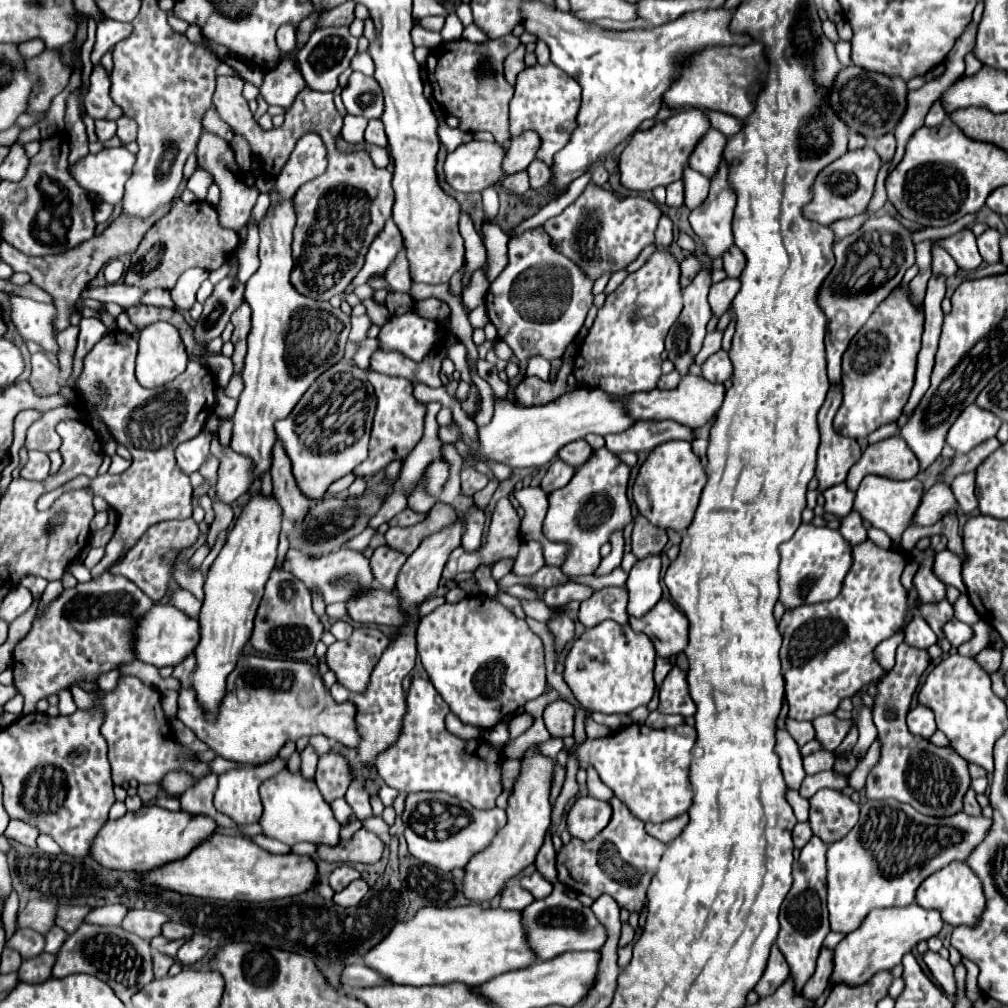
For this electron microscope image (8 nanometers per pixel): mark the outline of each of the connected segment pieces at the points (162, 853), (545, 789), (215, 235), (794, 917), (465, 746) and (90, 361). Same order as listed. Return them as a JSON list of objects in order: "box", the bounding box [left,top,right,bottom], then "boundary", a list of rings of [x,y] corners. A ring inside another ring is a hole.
[{"box":[90,805,216,873],"boundary":[[[142,805],[138,811],[128,811],[120,819],[108,819],[94,837],[90,855],[106,869],[142,873],[186,857],[186,853],[214,833],[214,827],[216,823],[210,817],[180,811],[172,813],[156,805]]]},{"box":[464,745,556,901],"boundary":[[[532,745],[524,751],[520,775],[514,781],[514,787],[512,787],[512,793],[510,793],[508,805],[506,805],[506,813],[508,813],[506,827],[500,829],[500,833],[496,835],[492,845],[488,845],[488,849],[484,849],[476,857],[472,857],[472,861],[468,863],[468,869],[464,869],[466,871],[464,895],[470,901],[492,899],[494,895],[498,895],[504,889],[504,885],[508,883],[510,877],[518,875],[524,867],[534,863],[534,857],[536,857],[538,849],[542,847],[544,833],[550,825],[550,811],[552,811],[550,789],[552,789],[554,767],[556,767],[556,761],[542,755],[538,745]]]},{"box":[126,197,239,291],"boundary":[[[180,197],[172,203],[172,209],[152,225],[148,237],[132,253],[132,265],[126,273],[128,285],[140,285],[150,291],[156,287],[172,289],[178,277],[190,269],[200,267],[206,271],[219,269],[231,257],[239,243],[239,235],[233,230],[224,229],[218,222],[216,208],[206,201],[195,201],[186,205]]]},{"box":[776,835,830,993],"boundary":[[[816,835],[802,847],[800,857],[794,863],[792,889],[786,895],[780,909],[780,933],[776,945],[790,967],[794,993],[800,993],[804,983],[814,975],[822,941],[830,933],[828,909],[826,909],[826,851],[828,851],[828,843],[824,843]]]},{"box":[376,679,502,809],"boundary":[[[414,679],[412,687],[408,691],[406,699],[406,713],[402,721],[402,731],[398,735],[398,741],[392,743],[384,753],[378,753],[376,757],[376,769],[378,777],[394,787],[396,791],[404,793],[418,793],[418,791],[444,791],[452,797],[458,797],[462,801],[472,803],[478,809],[492,809],[496,805],[496,797],[502,793],[500,785],[500,765],[502,765],[502,747],[492,747],[486,741],[462,741],[446,731],[444,717],[450,713],[448,705],[444,705],[444,699],[436,693],[434,685],[424,679]]]},{"box":[38,331,216,577],"boundary":[[[112,331],[94,345],[92,353],[86,355],[82,375],[78,377],[78,399],[82,401],[86,413],[96,409],[108,425],[110,435],[130,449],[130,469],[126,469],[122,475],[105,473],[93,479],[79,475],[68,485],[46,493],[38,501],[38,509],[46,511],[62,493],[72,489],[88,489],[94,497],[102,497],[116,509],[118,529],[112,541],[106,545],[102,563],[92,569],[94,577],[104,573],[106,567],[122,555],[124,547],[130,549],[150,525],[166,519],[188,519],[192,515],[192,485],[188,475],[178,469],[174,451],[180,443],[196,437],[202,431],[216,401],[214,377],[198,361],[190,361],[188,369],[176,377],[176,389],[174,385],[164,385],[160,389],[142,387],[135,376],[137,352],[136,337],[122,331]],[[98,385],[106,387],[106,395],[100,395]]]}]

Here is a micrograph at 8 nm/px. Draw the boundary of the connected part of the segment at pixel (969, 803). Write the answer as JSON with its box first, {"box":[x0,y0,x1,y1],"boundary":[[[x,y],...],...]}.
{"box":[962,787,980,815],"boundary":[[[972,787],[964,795],[964,807],[962,807],[962,811],[968,813],[968,815],[980,815],[980,805],[976,801],[976,793],[974,793]]]}

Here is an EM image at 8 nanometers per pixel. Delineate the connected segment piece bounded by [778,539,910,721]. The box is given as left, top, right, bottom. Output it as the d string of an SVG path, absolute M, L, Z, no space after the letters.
M866 539L852 547L852 565L836 599L786 609L778 629L784 637L780 659L790 707L788 715L792 719L812 721L824 713L832 713L842 699L886 675L874 657L874 647L896 635L906 623L910 605L900 575L908 561L908 551L882 549Z

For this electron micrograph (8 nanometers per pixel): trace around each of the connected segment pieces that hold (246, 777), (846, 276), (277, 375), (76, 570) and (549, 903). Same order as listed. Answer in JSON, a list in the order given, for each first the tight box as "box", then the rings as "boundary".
[{"box":[214,759,286,825],"boundary":[[[284,759],[260,767],[238,767],[220,775],[220,785],[214,795],[216,811],[228,815],[236,825],[258,823],[262,817],[258,787],[282,767],[286,767]]]},{"box":[818,215,916,385],"boundary":[[[870,215],[866,223],[852,235],[836,241],[836,265],[820,287],[818,301],[828,317],[826,331],[826,359],[828,377],[832,385],[842,383],[842,355],[850,339],[868,321],[870,313],[880,305],[888,293],[900,285],[908,267],[916,261],[916,245],[912,243],[912,233],[892,215]]]},{"box":[230,199,350,479],"boundary":[[[292,199],[284,201],[282,205],[268,209],[266,217],[260,221],[260,261],[262,265],[258,271],[248,279],[246,283],[246,293],[244,301],[252,309],[252,331],[248,335],[248,355],[246,355],[246,365],[242,371],[242,381],[244,381],[244,391],[238,399],[238,409],[232,417],[232,441],[230,447],[246,455],[254,461],[254,479],[260,477],[260,473],[270,469],[270,459],[272,459],[272,445],[276,441],[274,433],[274,423],[278,419],[288,417],[288,413],[294,409],[294,405],[300,401],[300,397],[308,391],[308,387],[332,365],[344,359],[344,347],[348,341],[348,331],[350,331],[350,317],[342,309],[334,309],[328,301],[316,301],[310,297],[300,295],[294,285],[290,283],[290,271],[294,267],[292,261],[292,231],[296,225],[296,215],[292,209]]]},{"box":[70,562,91,583],"boundary":[[[74,562],[70,564],[70,571],[76,577],[79,583],[88,582],[91,580],[91,572],[82,563]]]},{"box":[520,883,606,961],"boundary":[[[556,883],[554,891],[548,897],[532,901],[532,905],[522,909],[520,913],[522,913],[522,925],[526,929],[528,947],[542,961],[566,951],[598,951],[600,945],[604,945],[606,941],[604,925],[600,925],[592,909],[584,907],[578,899],[566,897],[564,887],[560,883]]]}]

